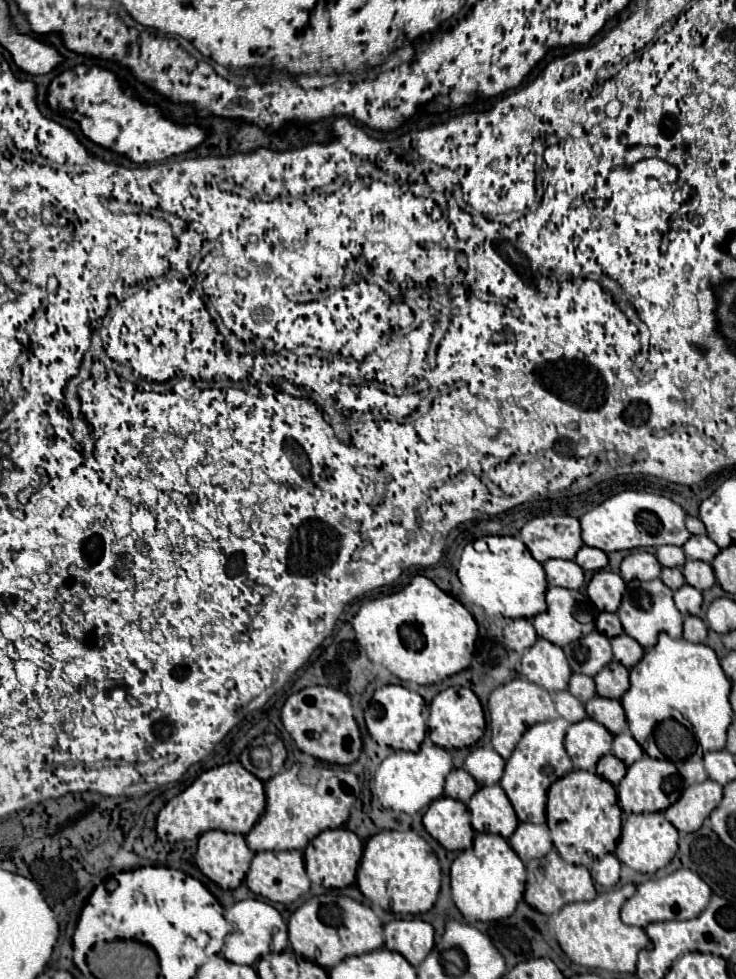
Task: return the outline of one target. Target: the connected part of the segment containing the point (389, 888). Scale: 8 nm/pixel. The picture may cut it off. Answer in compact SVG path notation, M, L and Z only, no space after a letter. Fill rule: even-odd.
M380 831L368 839L358 869L358 889L384 911L426 913L436 903L442 885L440 863L430 845L414 831Z

